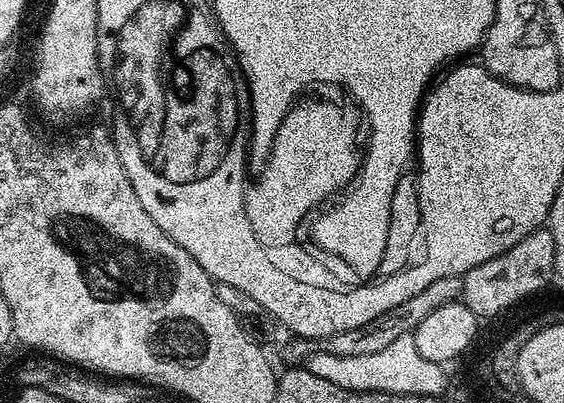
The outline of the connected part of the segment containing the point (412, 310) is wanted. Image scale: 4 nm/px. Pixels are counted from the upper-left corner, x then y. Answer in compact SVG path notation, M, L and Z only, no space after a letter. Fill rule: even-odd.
M461 274L440 276L440 280L428 284L428 288L422 289L419 294L411 296L409 300L404 300L404 304L399 304L397 308L392 308L392 312L384 312L384 316L376 316L376 320L363 322L360 328L352 328L349 332L331 334L325 339L325 349L336 356L366 356L368 352L381 352L384 348L388 348L388 344L400 340L400 336L413 334L420 320L425 320L431 312L444 308L444 304L459 301L462 296L462 279Z

